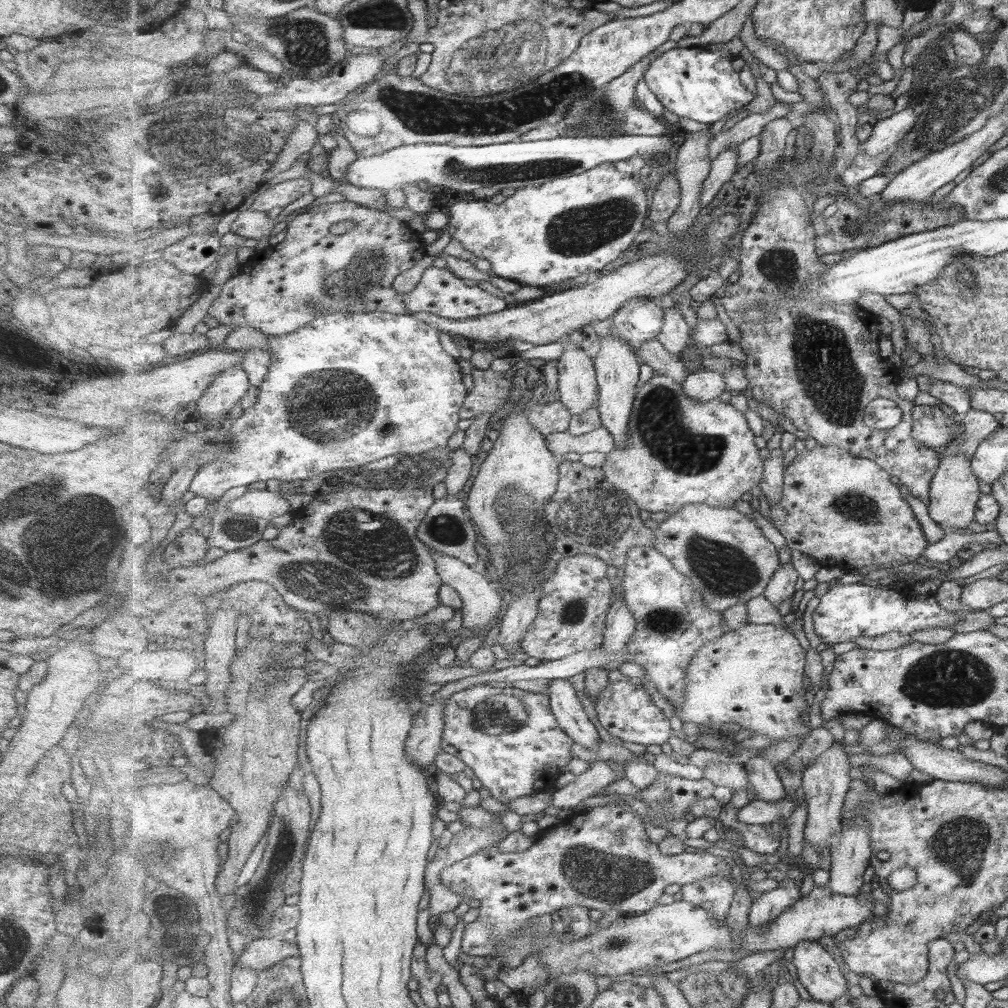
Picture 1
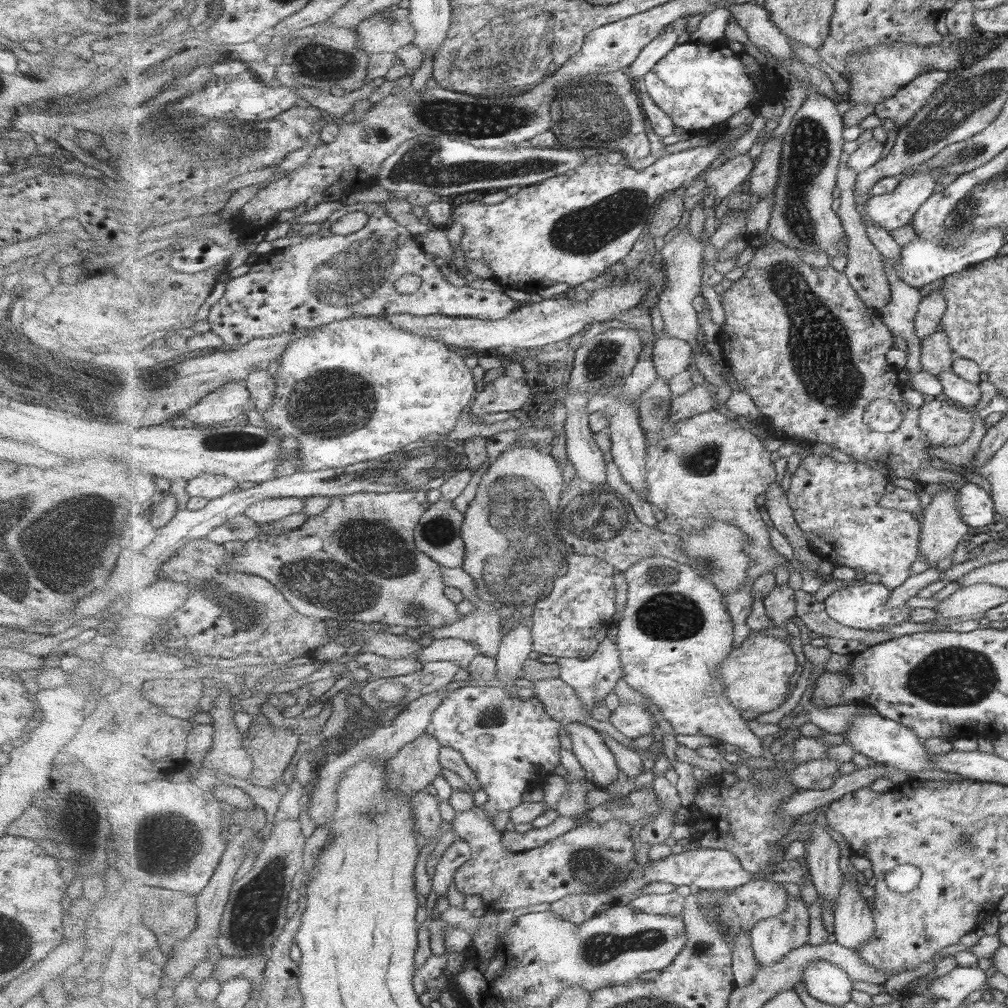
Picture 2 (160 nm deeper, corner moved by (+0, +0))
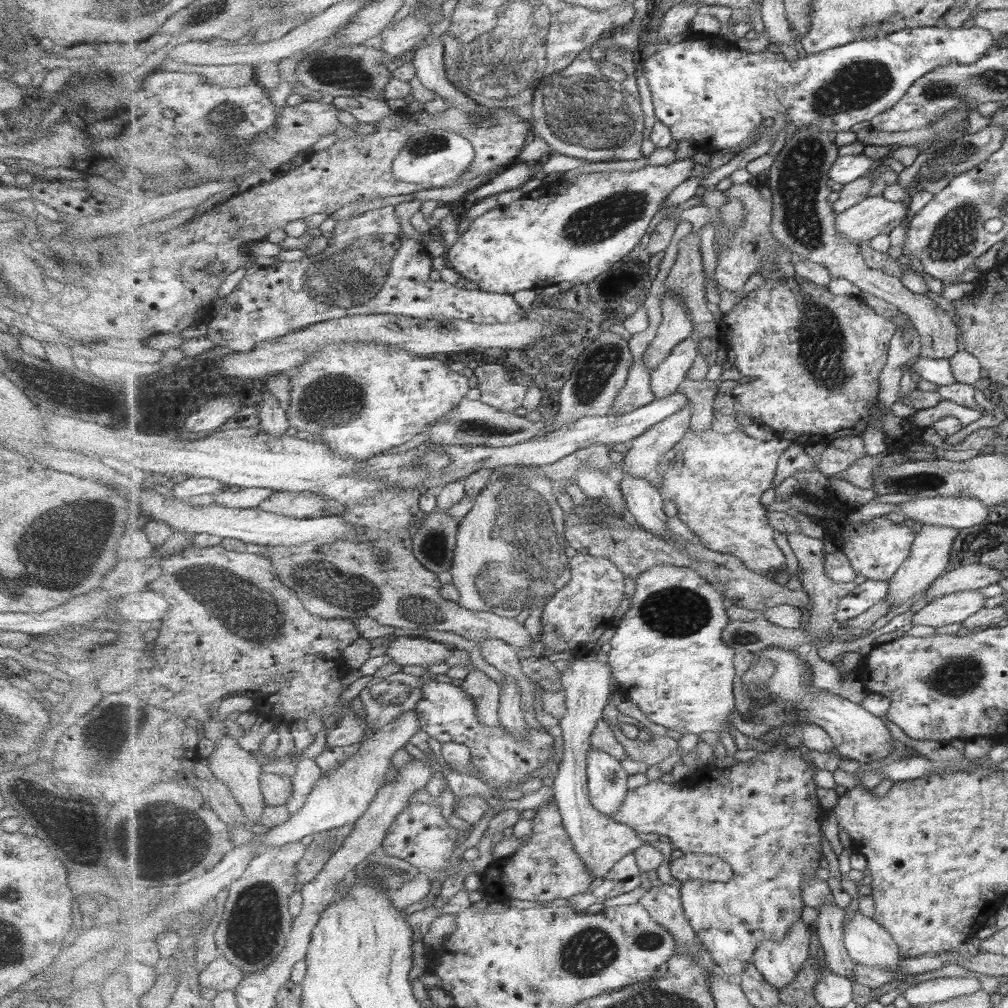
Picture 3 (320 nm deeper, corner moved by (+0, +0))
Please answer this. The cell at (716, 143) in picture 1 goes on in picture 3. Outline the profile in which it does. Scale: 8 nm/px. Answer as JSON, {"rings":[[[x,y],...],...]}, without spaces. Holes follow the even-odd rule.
{"rings":[[[690,157],[675,160],[668,166],[647,165],[635,172],[581,174],[570,180],[544,183],[508,206],[497,206],[473,220],[456,244],[446,248],[447,262],[466,281],[495,294],[515,294],[519,290],[535,290],[559,283],[591,282],[637,248],[653,216],[669,194],[689,180],[695,164]]]}

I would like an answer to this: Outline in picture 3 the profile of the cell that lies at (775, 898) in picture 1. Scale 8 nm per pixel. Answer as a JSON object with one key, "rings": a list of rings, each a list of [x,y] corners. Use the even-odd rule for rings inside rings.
{"rings":[[[798,920],[784,942],[766,940],[756,950],[754,964],[765,980],[778,989],[789,986],[806,965],[815,937],[810,926]]]}

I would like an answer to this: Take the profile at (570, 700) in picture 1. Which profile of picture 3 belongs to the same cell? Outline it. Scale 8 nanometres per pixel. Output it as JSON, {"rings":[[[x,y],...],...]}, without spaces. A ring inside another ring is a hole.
{"rings":[[[591,748],[587,758],[591,802],[605,816],[614,816],[631,789],[627,785],[630,774],[607,752]]]}

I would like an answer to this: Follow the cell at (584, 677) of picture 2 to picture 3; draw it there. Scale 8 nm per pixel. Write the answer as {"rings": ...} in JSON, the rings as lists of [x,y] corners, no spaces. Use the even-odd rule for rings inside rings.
{"rings":[[[572,656],[569,664],[562,672],[562,686],[564,687],[566,696],[566,707],[568,708],[565,718],[559,721],[564,737],[564,755],[559,763],[558,771],[554,776],[553,786],[554,797],[560,808],[561,822],[566,831],[569,833],[575,852],[581,857],[581,860],[587,865],[588,871],[593,878],[603,878],[607,876],[613,867],[628,854],[634,852],[636,848],[645,845],[645,840],[641,840],[640,832],[626,824],[617,822],[613,817],[605,816],[599,809],[593,806],[589,794],[588,783],[588,758],[591,751],[591,740],[597,723],[603,718],[603,710],[609,704],[609,696],[611,696],[611,678],[613,678],[613,669],[610,664],[603,664],[600,661],[581,661]]]}

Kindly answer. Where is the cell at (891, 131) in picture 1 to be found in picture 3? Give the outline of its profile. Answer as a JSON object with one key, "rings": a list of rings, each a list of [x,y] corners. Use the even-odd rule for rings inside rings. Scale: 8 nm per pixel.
{"rings":[[[865,154],[840,156],[833,164],[833,168],[829,170],[829,177],[831,177],[832,182],[838,182],[845,186],[865,177],[878,165],[879,161],[867,158]]]}

